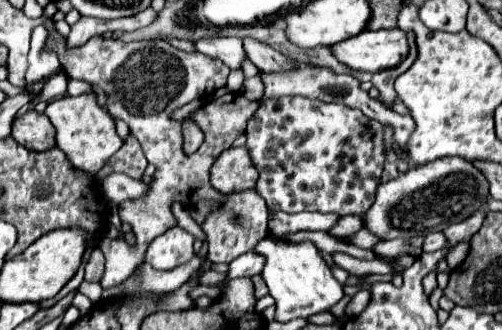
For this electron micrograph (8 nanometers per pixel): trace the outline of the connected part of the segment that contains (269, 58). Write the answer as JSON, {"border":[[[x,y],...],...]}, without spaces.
{"border":[[[242,37],[242,45],[244,45],[244,51],[246,51],[248,59],[260,71],[280,71],[280,67],[284,67],[284,63],[288,63],[288,55],[278,53],[276,49],[272,49],[270,45],[266,45],[258,39]]]}

